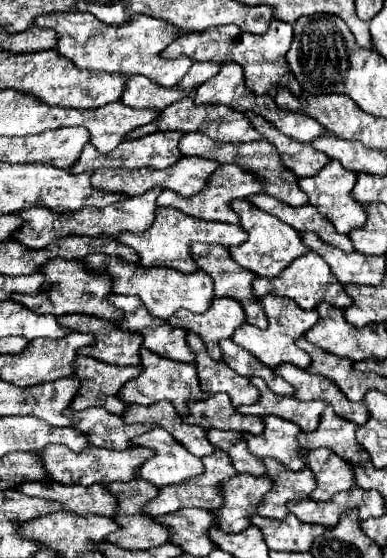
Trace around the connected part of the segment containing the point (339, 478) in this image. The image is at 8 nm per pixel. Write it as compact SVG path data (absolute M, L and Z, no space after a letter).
M314 449L306 453L306 463L314 471L318 487L312 491L312 499L328 501L334 493L350 491L354 487L354 465L338 459L334 451Z

